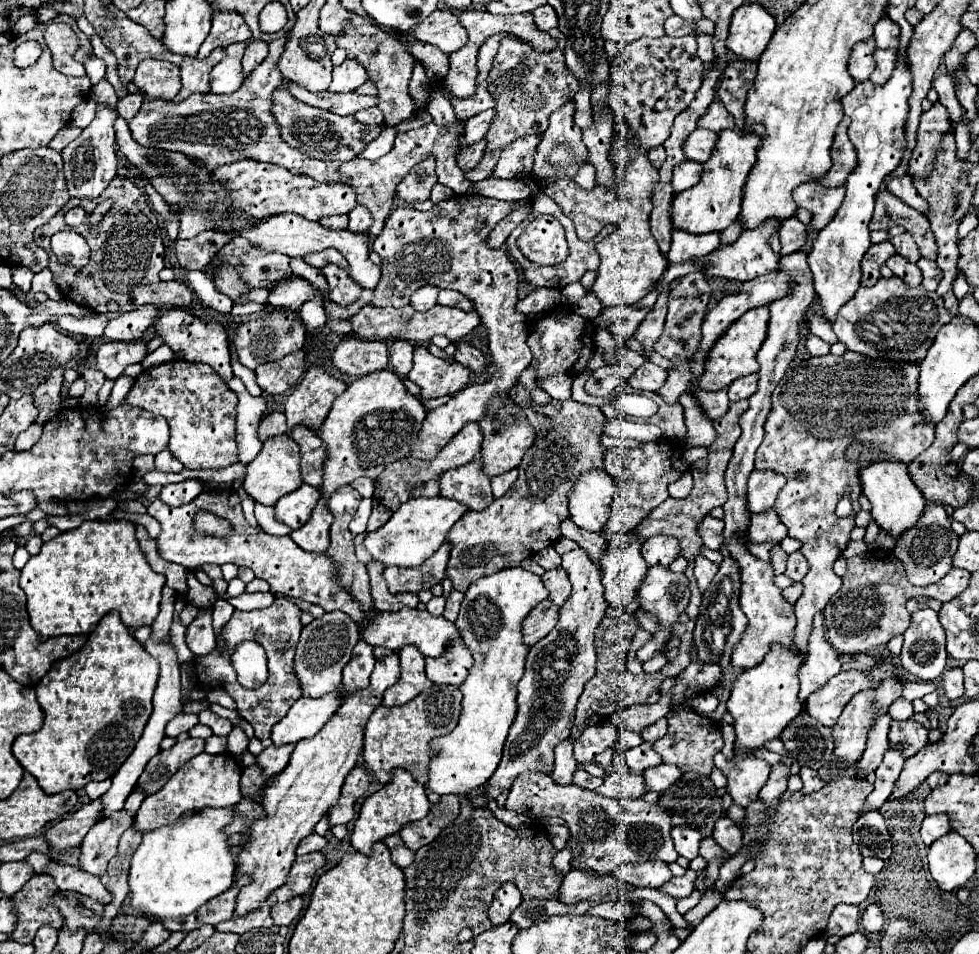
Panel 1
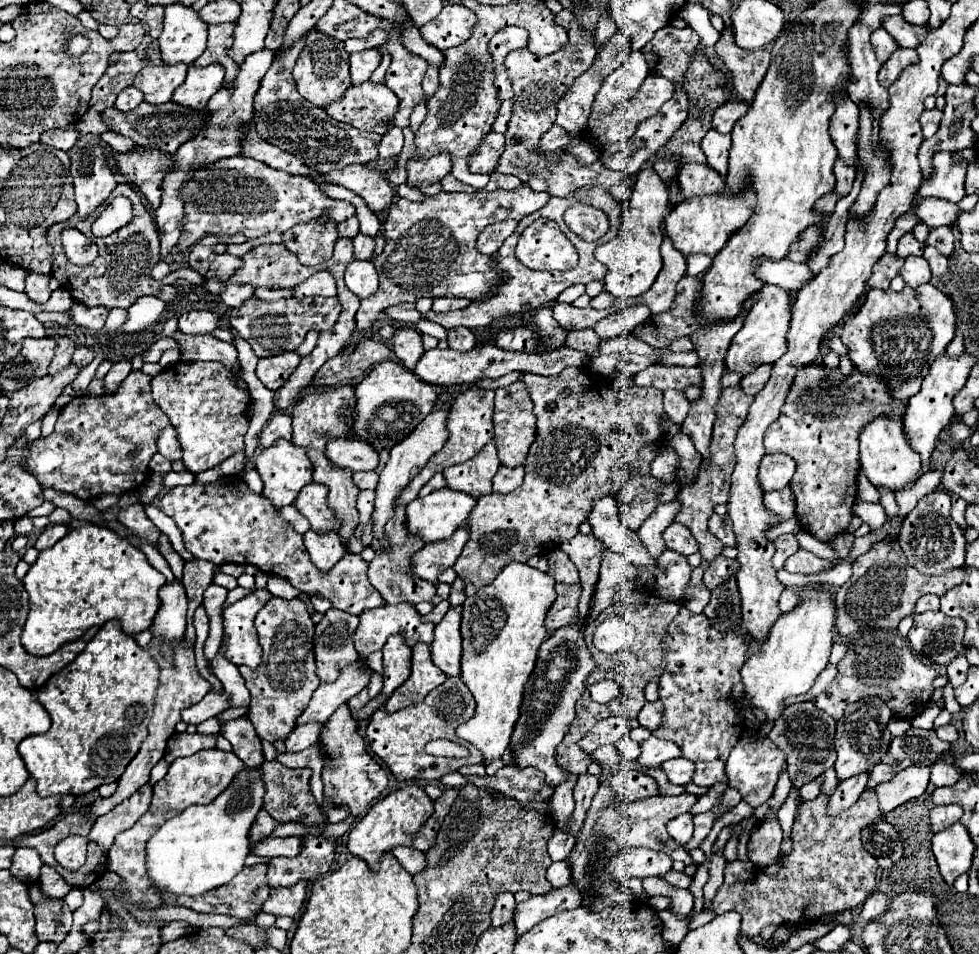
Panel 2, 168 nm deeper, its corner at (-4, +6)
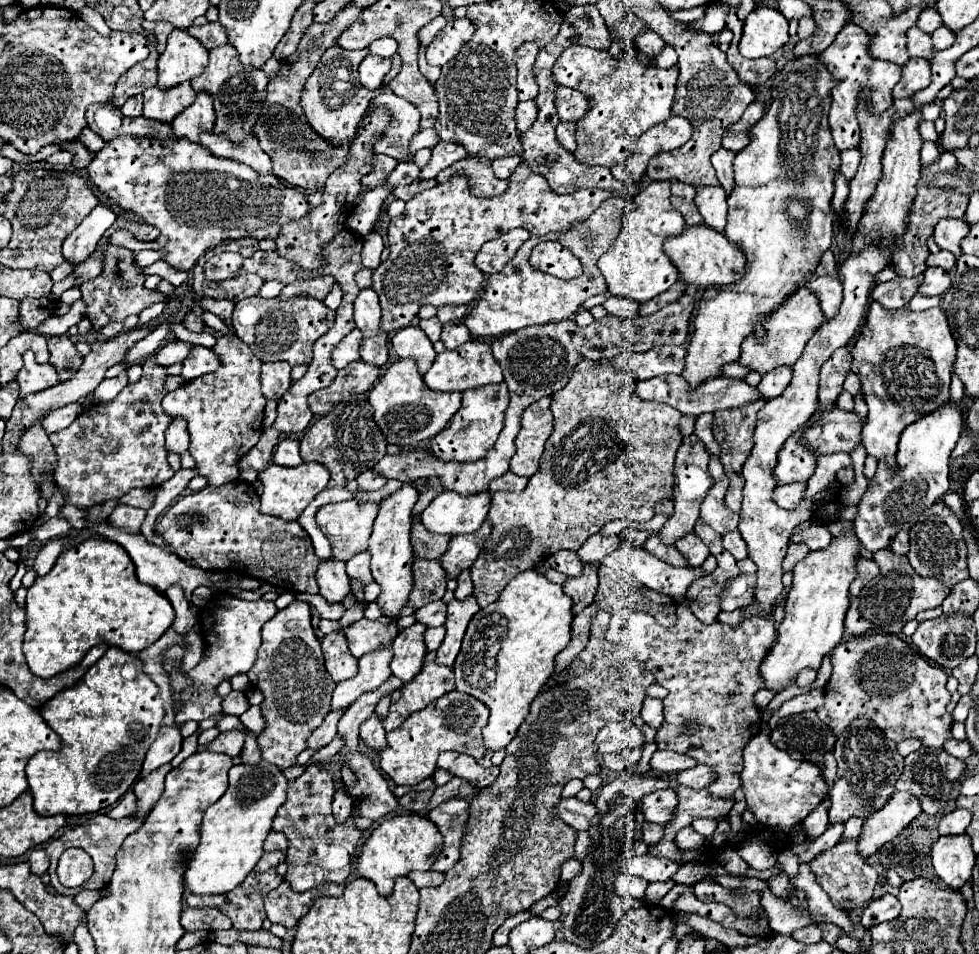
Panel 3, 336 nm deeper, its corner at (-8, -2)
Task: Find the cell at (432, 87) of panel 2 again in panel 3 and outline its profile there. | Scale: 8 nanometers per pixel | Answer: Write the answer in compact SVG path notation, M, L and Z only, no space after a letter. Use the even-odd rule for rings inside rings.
M420 49L420 55L418 55L420 71L424 73L424 77L428 77L428 81L430 81L430 83L436 83L436 79L440 77L440 69L438 69L438 67L428 65L428 61L426 61L426 57L424 57L424 55L426 55L426 53L424 53L424 49Z

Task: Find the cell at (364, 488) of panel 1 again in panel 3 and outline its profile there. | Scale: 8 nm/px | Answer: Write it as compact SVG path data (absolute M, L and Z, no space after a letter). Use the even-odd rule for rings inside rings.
M372 469L372 471L364 471L362 475L358 475L356 483L358 483L358 487L362 487L366 491L374 491L374 489L380 489L386 483L386 479L378 471Z

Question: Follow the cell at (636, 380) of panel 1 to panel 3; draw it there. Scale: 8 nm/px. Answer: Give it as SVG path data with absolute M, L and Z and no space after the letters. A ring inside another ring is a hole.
M658 375L654 379L644 379L636 381L636 393L644 401L658 401L666 403L674 409L678 409L684 415L702 415L702 413L714 413L718 409L730 409L730 407L742 407L746 403L762 399L760 391L756 387L750 387L744 383L744 379L732 379L732 377L716 377L708 379L708 383L702 383L696 387L692 393L688 391L688 383L682 379L682 375Z

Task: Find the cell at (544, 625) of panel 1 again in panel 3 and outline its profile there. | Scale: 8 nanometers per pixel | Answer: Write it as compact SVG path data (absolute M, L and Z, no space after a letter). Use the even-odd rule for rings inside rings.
M584 565L582 575L566 581L564 591L574 601L574 613L580 613L594 601L598 587L598 565Z

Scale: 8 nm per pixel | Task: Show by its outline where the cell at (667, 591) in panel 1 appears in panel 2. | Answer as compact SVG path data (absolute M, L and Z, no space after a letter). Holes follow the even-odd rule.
M664 551L658 559L658 569L656 595L664 601L682 601L692 571L692 567L686 563L686 557L674 551Z

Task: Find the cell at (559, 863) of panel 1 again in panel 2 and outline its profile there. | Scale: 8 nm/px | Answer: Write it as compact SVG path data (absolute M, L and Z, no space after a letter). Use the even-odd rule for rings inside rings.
M556 861L556 863L550 865L550 869L548 869L548 881L552 883L552 887L562 887L570 879L572 879L572 875L570 875L568 861Z

